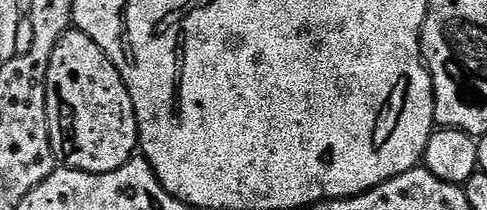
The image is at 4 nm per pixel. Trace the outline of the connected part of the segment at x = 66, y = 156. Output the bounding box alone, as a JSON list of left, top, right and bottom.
[46,29,139,175]

